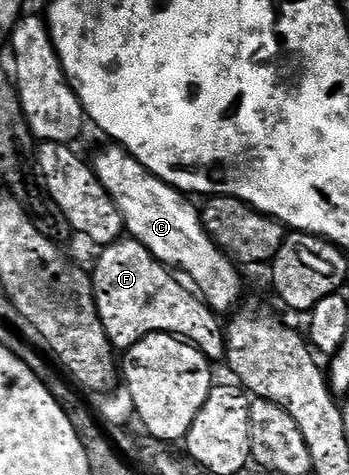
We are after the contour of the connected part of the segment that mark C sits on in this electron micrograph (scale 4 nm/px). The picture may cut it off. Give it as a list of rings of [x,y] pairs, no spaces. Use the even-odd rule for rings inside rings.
[[[107,145],[93,159],[93,166],[101,185],[105,185],[117,209],[121,209],[123,225],[130,238],[145,245],[145,249],[149,249],[149,253],[153,253],[153,257],[164,267],[176,272],[184,271],[190,286],[212,311],[231,313],[240,306],[239,298],[243,295],[240,268],[231,256],[219,250],[219,246],[211,240],[203,224],[200,208],[194,207],[184,192],[149,173],[145,165],[138,163],[118,145]]]

